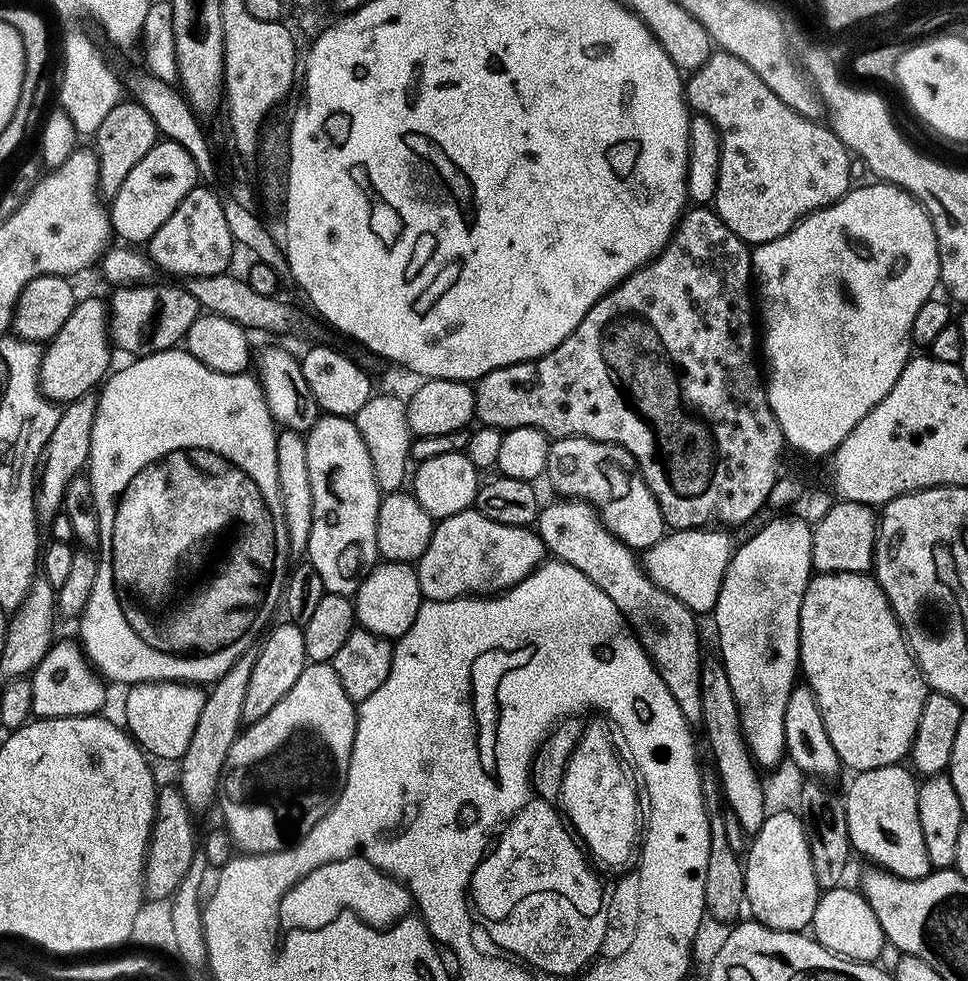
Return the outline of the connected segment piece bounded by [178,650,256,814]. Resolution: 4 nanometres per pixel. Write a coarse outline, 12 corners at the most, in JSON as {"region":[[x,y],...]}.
{"region":[[256,652],[207,689],[178,761],[193,813],[215,805]]}

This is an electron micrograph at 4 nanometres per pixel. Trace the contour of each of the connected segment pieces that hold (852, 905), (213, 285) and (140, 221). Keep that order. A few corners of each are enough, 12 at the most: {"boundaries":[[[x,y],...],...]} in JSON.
{"boundaries":[[[864,893],[821,895],[811,935],[836,956],[879,961],[884,931]],[[223,272],[186,287],[205,313],[287,333],[300,312]],[[161,139],[111,197],[113,233],[147,245],[197,187],[194,159]]]}

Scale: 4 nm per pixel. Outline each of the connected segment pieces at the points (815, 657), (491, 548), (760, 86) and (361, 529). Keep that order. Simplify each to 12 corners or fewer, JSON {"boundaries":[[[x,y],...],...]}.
{"boundaries":[[[822,572],[798,664],[845,769],[901,763],[930,689],[882,586]],[[469,510],[415,565],[424,600],[507,592],[546,559],[539,531]],[[734,54],[687,77],[720,133],[714,211],[782,238],[853,183],[831,127]],[[355,419],[304,441],[306,560],[351,597],[380,556],[382,493]]]}

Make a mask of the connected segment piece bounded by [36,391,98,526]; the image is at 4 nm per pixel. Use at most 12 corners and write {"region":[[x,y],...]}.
{"region":[[95,391],[60,408],[36,478],[36,518],[51,525],[88,467]]}

